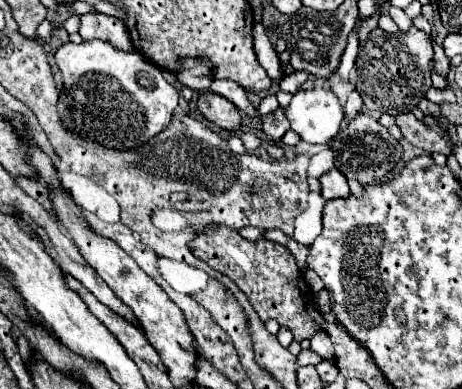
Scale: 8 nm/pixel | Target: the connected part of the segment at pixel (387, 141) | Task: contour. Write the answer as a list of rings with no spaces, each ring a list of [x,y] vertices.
[[[363,112],[349,122],[347,130],[339,132],[333,138],[333,150],[335,150],[335,168],[343,172],[347,180],[357,180],[363,186],[371,186],[375,182],[389,182],[397,174],[401,174],[405,166],[401,144],[389,134],[387,128],[379,124],[379,120]]]

